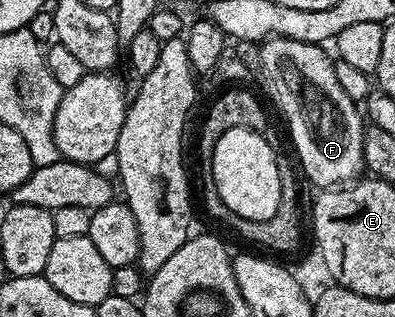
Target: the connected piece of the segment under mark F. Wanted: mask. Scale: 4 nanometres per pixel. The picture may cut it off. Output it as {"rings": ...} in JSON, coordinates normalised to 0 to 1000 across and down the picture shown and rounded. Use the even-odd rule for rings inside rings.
{"rings":[[[706,114],[661,129],[656,151],[684,303],[734,401],[734,442],[777,562],[815,599],[904,571],[922,543],[922,366],[909,331],[851,259],[838,180],[825,180],[828,155]]]}

